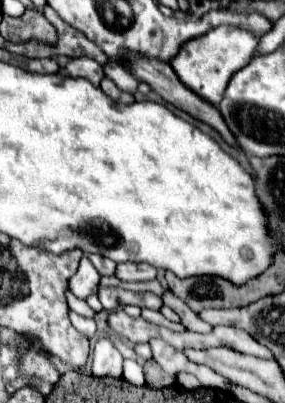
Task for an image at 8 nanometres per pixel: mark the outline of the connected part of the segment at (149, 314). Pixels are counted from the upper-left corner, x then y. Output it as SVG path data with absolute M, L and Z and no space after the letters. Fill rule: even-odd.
M144 308L144 310L142 310L142 318L144 318L144 320L148 320L148 322L152 322L152 324L166 326L166 328L170 328L170 330L174 330L174 332L178 332L178 330L184 330L184 326L182 326L182 324L170 322L168 318L164 318L164 316L162 316L160 312L156 312L156 310L148 310L148 308Z

